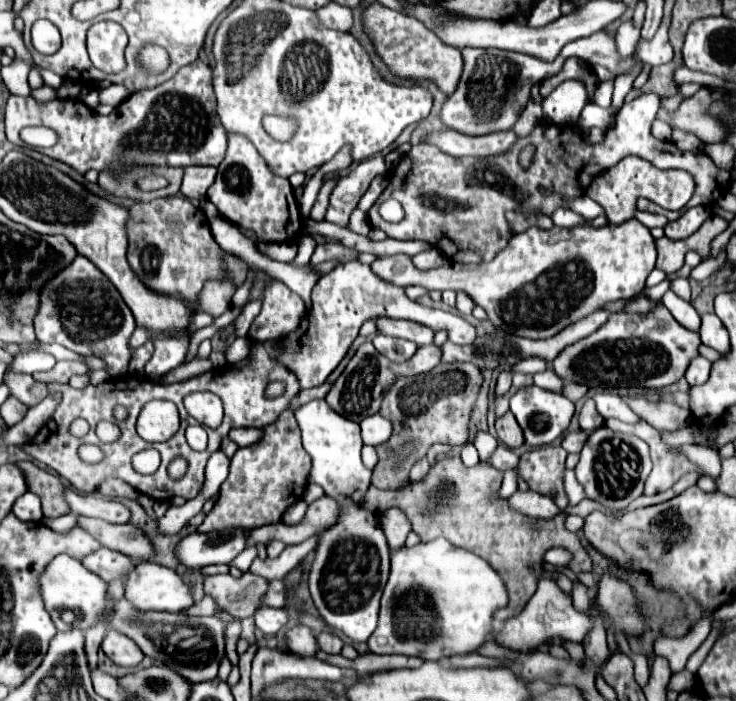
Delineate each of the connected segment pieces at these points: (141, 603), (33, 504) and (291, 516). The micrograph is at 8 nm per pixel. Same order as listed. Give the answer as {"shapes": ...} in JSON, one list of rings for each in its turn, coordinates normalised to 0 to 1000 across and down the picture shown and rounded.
{"shapes":[[[[190,802],[171,825],[168,850],[182,867],[209,873],[242,873],[264,862],[261,839],[236,813]]],[[[43,702],[30,705],[22,719],[16,722],[16,730],[35,745],[54,745],[57,742],[57,728],[54,728],[54,713]]],[[[402,716],[397,725],[389,728],[389,733],[383,736],[383,745],[389,745],[389,748],[402,748],[402,745],[410,742],[413,730],[416,730],[416,716]]]]}

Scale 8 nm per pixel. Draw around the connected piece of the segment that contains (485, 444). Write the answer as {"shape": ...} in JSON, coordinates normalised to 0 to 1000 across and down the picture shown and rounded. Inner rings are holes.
{"shape":[[[649,613],[649,616],[644,619],[644,636],[647,636],[647,642],[649,642],[649,648],[652,648],[655,653],[663,653],[663,650],[674,642],[677,628],[674,628],[671,622],[666,622],[663,616]]]}

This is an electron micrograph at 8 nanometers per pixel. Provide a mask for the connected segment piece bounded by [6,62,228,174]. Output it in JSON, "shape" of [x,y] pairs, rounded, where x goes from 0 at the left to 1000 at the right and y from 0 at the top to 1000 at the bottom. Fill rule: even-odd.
{"shape":[[[264,88],[250,94],[234,114],[207,126],[193,128],[174,137],[152,163],[136,165],[125,154],[120,154],[109,143],[68,143],[49,146],[46,140],[14,137],[8,148],[8,194],[16,205],[33,208],[27,200],[27,185],[35,180],[63,180],[79,191],[79,203],[71,211],[52,211],[52,217],[82,228],[101,240],[106,248],[117,248],[120,243],[160,248],[160,243],[149,243],[158,231],[188,234],[188,237],[296,237],[304,228],[307,214],[307,185],[302,183],[293,157],[288,154],[288,100],[274,88]]]}

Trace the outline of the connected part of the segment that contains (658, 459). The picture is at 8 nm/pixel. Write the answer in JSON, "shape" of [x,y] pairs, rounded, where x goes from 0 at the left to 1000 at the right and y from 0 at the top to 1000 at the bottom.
{"shape":[[[823,599],[823,608],[829,608],[834,616],[861,619],[880,633],[883,653],[886,653],[886,673],[878,682],[875,705],[891,705],[891,702],[908,699],[927,676],[940,673],[940,670],[951,670],[946,662],[940,662],[929,650],[913,648],[910,636],[905,636],[899,631],[897,616],[875,599],[867,605],[848,605],[842,599]]]}

